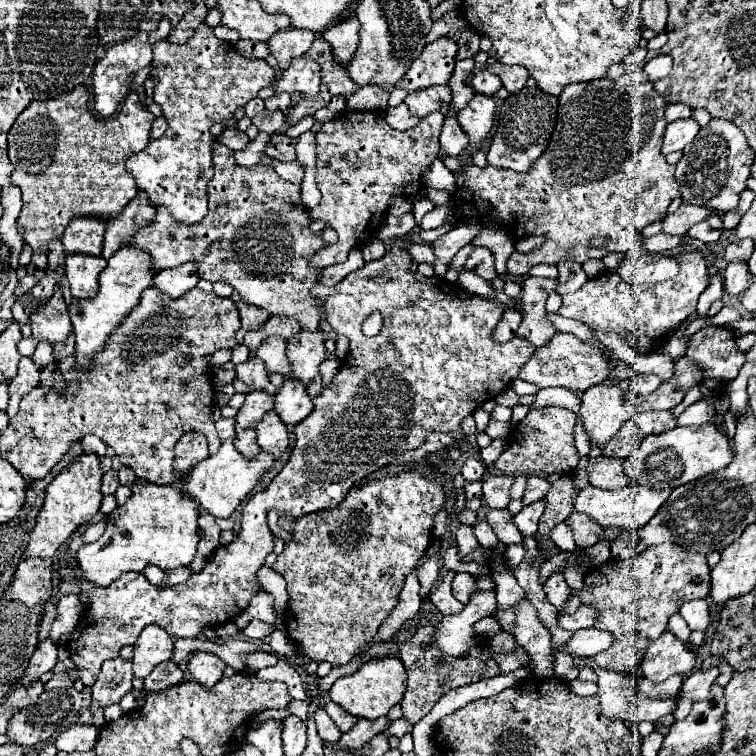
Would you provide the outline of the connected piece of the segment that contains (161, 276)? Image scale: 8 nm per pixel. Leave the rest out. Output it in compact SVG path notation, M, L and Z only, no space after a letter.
M183 263L173 269L161 269L155 275L155 287L159 287L171 297L181 297L187 291L191 291L199 281L195 267L195 263Z

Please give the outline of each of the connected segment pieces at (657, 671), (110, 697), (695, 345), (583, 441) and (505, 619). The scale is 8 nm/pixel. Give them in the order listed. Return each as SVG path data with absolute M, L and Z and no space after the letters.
M665 631L655 639L643 657L641 671L649 681L661 683L671 675L687 675L695 667L695 655L673 633Z
M121 657L103 663L101 673L93 685L93 701L97 701L101 707L119 703L121 697L133 689L131 665L133 663L129 659L121 659Z
M709 325L691 337L687 357L695 359L703 367L705 379L715 377L725 383L735 379L743 365L745 353L737 349L735 333L725 327Z
M577 418L577 422L574 429L575 446L581 457L587 456L590 451L590 442L588 436L583 428L583 424L580 418Z
M509 607L509 609L501 609L497 615L497 621L499 621L499 625L501 625L501 629L505 629L507 633L511 633L511 623L515 623L515 615L513 615L513 607Z

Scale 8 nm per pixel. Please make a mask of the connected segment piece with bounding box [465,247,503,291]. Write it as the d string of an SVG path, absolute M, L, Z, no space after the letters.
M485 247L473 249L473 253L465 261L465 269L477 273L483 279L487 279L487 283L495 291L501 291L503 289L503 279L495 273L495 257L493 257L493 253L489 249L485 249Z

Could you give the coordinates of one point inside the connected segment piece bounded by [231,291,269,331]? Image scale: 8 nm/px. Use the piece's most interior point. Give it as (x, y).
(252, 317)

